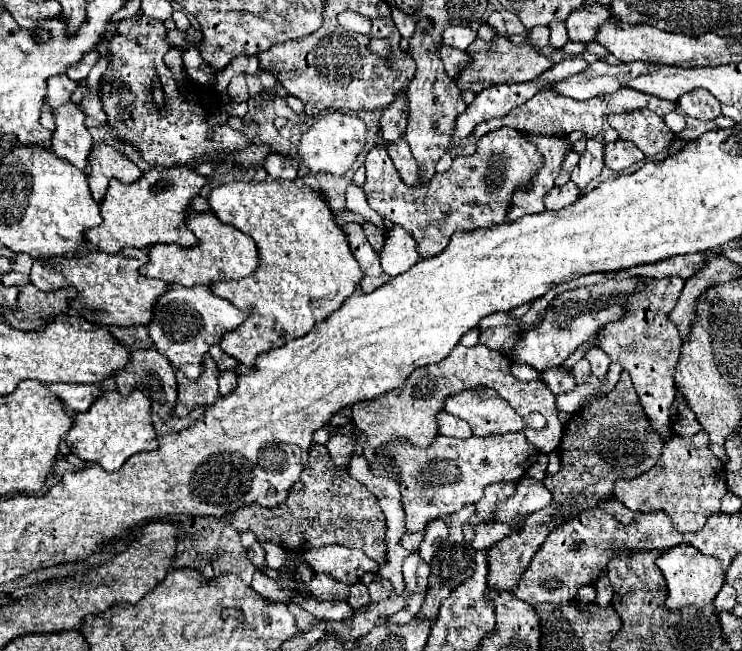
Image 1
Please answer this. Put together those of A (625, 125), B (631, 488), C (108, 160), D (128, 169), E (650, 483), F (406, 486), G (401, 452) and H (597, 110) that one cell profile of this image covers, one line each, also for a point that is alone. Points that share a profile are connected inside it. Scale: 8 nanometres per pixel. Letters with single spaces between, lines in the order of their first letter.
A
B E
C D
F G
H

